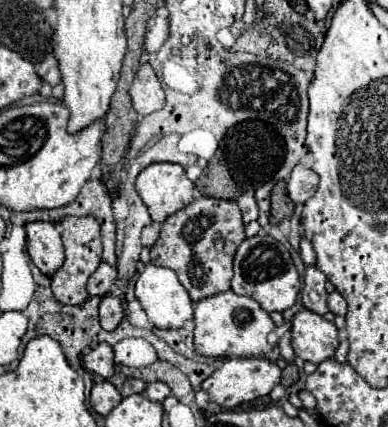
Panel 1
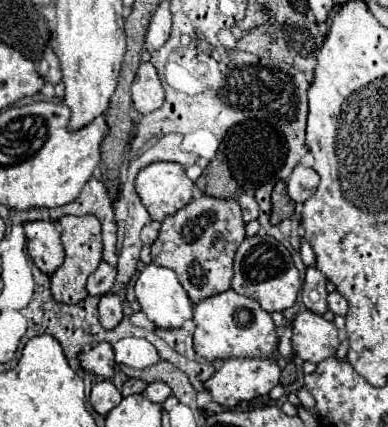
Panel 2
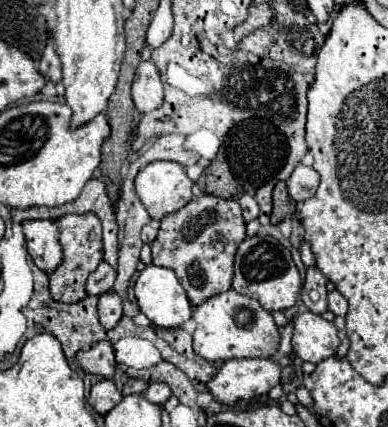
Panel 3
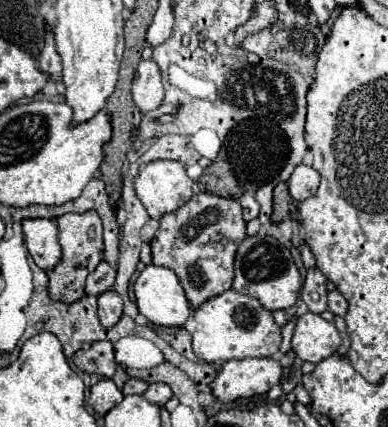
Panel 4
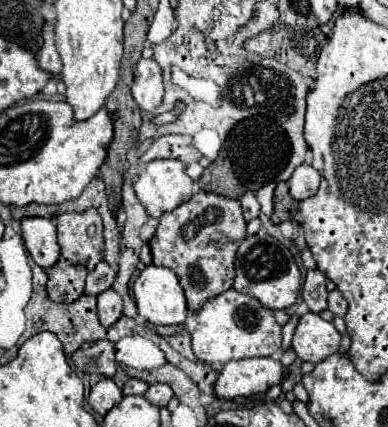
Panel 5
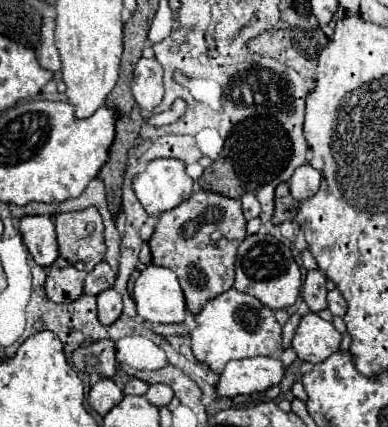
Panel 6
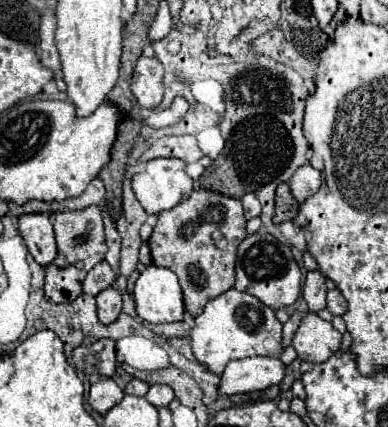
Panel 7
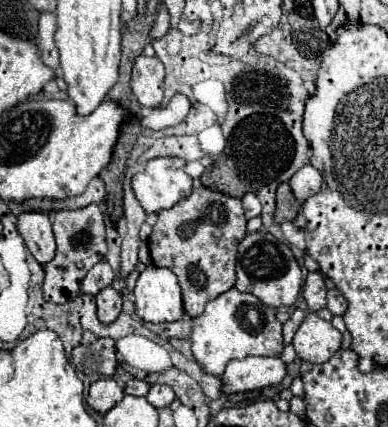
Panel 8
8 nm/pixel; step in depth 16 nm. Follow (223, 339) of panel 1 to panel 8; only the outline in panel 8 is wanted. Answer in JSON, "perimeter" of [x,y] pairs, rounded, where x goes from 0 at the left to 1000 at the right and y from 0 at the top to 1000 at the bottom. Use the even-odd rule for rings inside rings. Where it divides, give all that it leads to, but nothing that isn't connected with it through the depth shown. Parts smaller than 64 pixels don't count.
{"perimeter":[[[593,674],[588,684],[541,703],[531,712],[526,735],[505,745],[505,759],[495,763],[495,782],[490,782],[495,829],[505,848],[521,857],[531,876],[572,881],[582,852],[603,838],[727,829],[732,820],[727,754],[711,745],[706,759],[706,735],[711,726],[701,717],[675,712],[655,689],[613,684],[608,674]]]}

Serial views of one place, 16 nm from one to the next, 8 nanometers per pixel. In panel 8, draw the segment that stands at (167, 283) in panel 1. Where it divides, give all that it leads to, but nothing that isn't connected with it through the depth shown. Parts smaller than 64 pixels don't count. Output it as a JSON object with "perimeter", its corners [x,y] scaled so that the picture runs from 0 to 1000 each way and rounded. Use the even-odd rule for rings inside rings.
{"perimeter":[[[381,623],[351,660],[351,735],[371,754],[448,754],[474,745],[459,651],[433,628]]]}

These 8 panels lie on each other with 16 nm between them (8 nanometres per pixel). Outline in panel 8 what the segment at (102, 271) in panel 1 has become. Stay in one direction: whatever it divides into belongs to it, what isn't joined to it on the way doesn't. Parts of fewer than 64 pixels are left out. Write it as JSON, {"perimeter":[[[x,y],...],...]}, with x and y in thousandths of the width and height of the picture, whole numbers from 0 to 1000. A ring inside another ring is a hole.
{"perimeter":[[[258,609],[247,623],[227,632],[227,642],[206,656],[206,679],[222,689],[247,693],[263,674],[284,670],[294,656],[294,637],[273,609]]]}

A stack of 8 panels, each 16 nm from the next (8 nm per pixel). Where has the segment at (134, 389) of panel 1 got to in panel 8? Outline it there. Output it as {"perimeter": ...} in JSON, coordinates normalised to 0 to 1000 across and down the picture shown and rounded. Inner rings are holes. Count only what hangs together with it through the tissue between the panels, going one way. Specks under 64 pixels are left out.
{"perimeter":[[[340,885],[330,895],[330,904],[320,909],[320,918],[325,923],[340,923],[340,927],[376,927],[381,913],[387,913],[387,899],[371,895],[371,890],[356,890],[356,885]]]}

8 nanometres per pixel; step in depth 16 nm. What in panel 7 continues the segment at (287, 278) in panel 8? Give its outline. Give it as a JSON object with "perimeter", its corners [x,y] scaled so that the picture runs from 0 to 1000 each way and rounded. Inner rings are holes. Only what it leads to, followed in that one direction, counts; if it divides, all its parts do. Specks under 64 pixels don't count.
{"perimeter":[[[691,543],[639,548],[613,576],[613,614],[608,614],[608,679],[639,684],[660,693],[696,721],[753,717],[778,674],[778,642],[753,600],[747,576],[727,571]]]}

